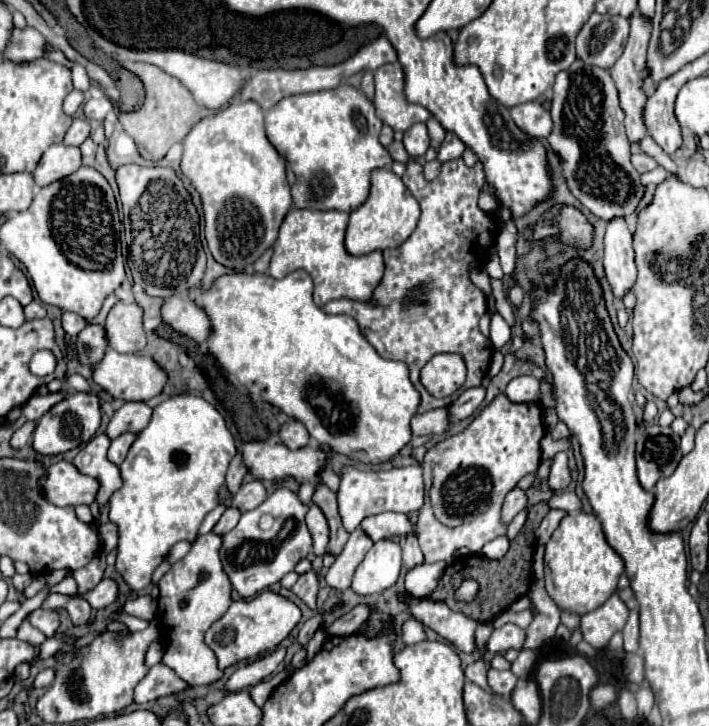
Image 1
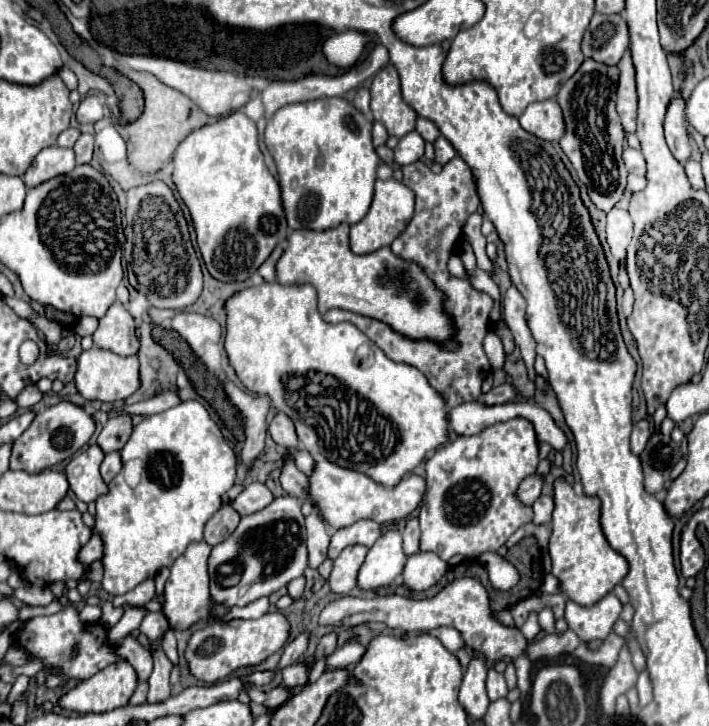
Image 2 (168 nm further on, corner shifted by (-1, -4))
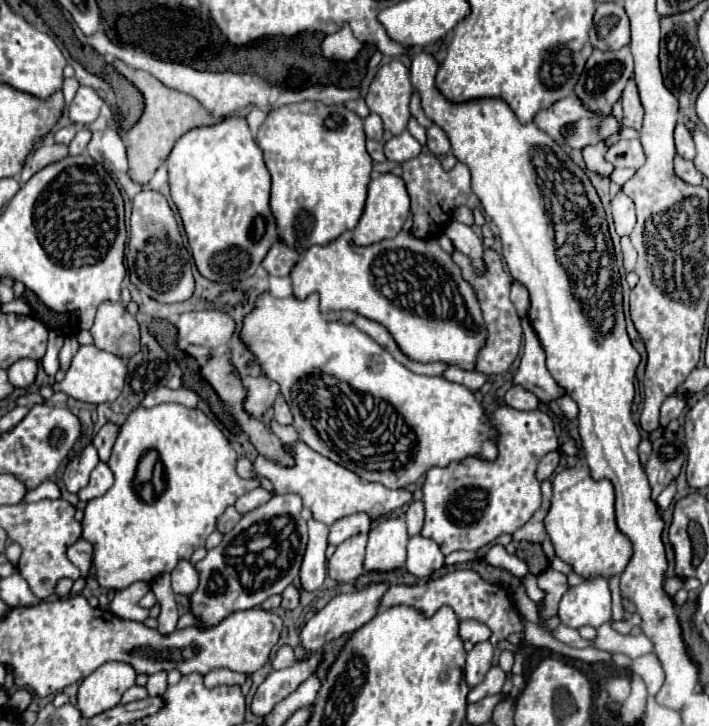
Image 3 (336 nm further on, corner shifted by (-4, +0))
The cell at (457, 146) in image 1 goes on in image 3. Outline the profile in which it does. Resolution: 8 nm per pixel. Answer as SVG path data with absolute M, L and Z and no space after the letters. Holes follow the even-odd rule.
M431 126L427 128L427 148L435 154L435 156L443 156L451 150L451 144L449 144L449 138L445 136L445 132L439 128L439 126Z

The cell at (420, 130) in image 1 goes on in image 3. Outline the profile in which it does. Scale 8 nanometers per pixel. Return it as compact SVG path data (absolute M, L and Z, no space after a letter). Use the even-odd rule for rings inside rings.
M405 130L399 136L393 136L391 140L387 140L385 146L383 146L383 152L385 152L387 160L401 164L405 160L415 158L421 152L421 144Z

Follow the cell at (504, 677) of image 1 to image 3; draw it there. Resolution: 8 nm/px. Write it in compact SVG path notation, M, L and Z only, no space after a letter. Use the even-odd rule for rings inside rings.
M493 666L493 668L487 672L485 680L469 692L467 702L479 702L479 700L481 700L481 698L485 698L485 696L499 694L499 692L501 692L501 688L503 688L505 678L507 678L507 674L505 674L499 666Z

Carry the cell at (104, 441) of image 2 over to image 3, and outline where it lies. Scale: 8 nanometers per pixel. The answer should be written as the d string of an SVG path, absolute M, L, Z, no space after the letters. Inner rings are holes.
M105 424L95 436L93 436L93 444L99 452L99 460L107 462L107 458L111 456L111 446L115 444L115 434L119 432L119 428L115 424Z

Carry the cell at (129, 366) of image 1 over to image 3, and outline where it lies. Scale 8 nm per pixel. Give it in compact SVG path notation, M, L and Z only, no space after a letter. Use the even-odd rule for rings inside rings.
M81 346L79 352L73 356L71 366L65 372L63 382L55 384L53 388L61 390L81 402L101 404L101 402L113 402L121 394L123 384L125 384L125 376L127 376L127 366L121 358L117 358L115 354L109 354L109 352L103 352L95 346Z

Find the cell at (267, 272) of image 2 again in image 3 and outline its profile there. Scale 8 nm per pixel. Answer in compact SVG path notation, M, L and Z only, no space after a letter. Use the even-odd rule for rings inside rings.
M275 242L263 260L263 268L271 276L289 276L299 260L299 252L291 250L283 242Z

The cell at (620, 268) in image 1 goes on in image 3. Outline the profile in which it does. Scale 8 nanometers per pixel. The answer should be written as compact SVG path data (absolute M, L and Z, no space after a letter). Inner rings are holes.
M619 190L615 198L611 200L611 206L613 206L613 222L617 228L617 234L619 236L631 234L635 226L635 208L633 208L631 198Z

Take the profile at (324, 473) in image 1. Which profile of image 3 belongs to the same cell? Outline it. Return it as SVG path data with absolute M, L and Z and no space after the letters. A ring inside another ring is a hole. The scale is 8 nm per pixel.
M271 420L271 430L279 436L279 440L281 442L295 442L295 438L299 438L299 434L297 434L297 430L291 426L291 424L287 424L287 426L283 426L283 424L279 424L277 420Z

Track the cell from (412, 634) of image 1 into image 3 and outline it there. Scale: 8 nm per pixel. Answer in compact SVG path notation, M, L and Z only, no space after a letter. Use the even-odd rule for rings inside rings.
M463 620L459 624L459 636L463 640L471 640L473 644L477 642L483 642L483 640L489 640L491 638L491 630L475 620Z

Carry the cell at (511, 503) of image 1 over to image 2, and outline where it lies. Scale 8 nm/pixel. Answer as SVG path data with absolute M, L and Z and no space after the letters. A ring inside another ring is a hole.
M532 474L532 476L524 478L524 480L522 480L522 484L518 486L518 492L516 492L518 500L520 500L524 506L534 504L534 500L540 496L542 482L544 482L544 478L542 478L542 476L536 476L536 474Z

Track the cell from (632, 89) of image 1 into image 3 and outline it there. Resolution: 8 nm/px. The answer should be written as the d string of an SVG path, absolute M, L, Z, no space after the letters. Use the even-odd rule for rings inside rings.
M633 80L627 82L621 100L623 100L623 120L621 120L621 124L629 126L629 128L635 128L635 130L641 130L643 106L641 106L641 100L639 100L639 94L637 94L637 86L635 86Z

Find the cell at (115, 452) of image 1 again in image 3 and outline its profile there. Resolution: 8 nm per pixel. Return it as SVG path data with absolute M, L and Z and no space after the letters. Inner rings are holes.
M101 462L101 464L97 464L95 470L91 472L91 480L89 480L89 484L87 484L85 488L81 488L81 490L77 492L77 496L79 496L79 500L89 502L91 498L103 496L103 494L111 488L111 482L113 482L113 478L111 478L111 470L107 470L107 464Z

